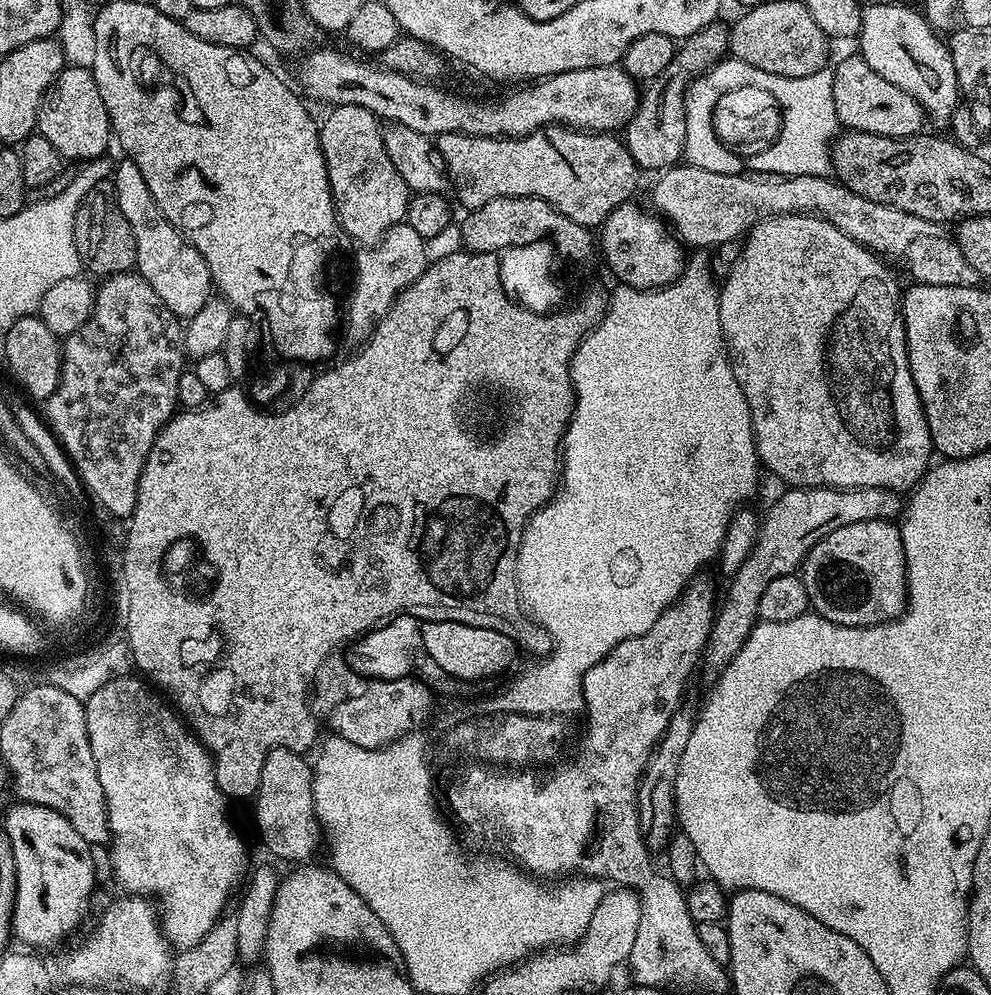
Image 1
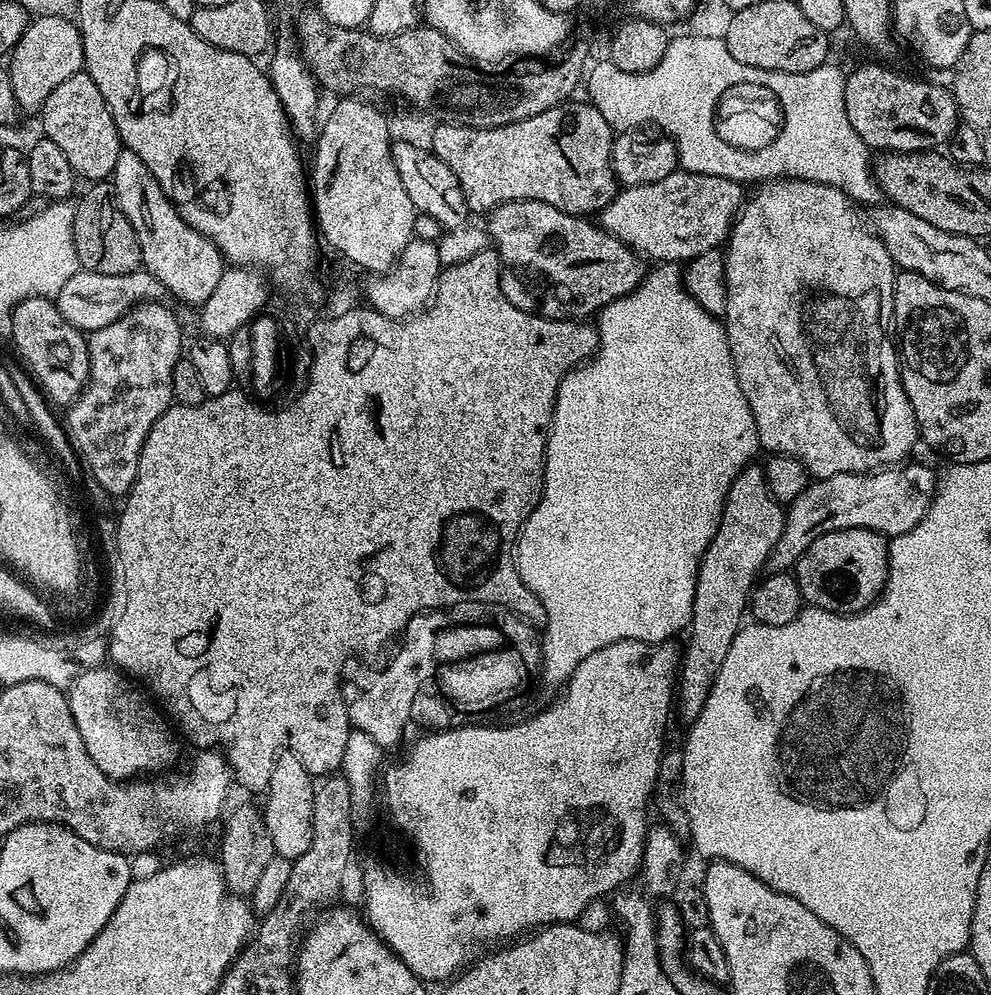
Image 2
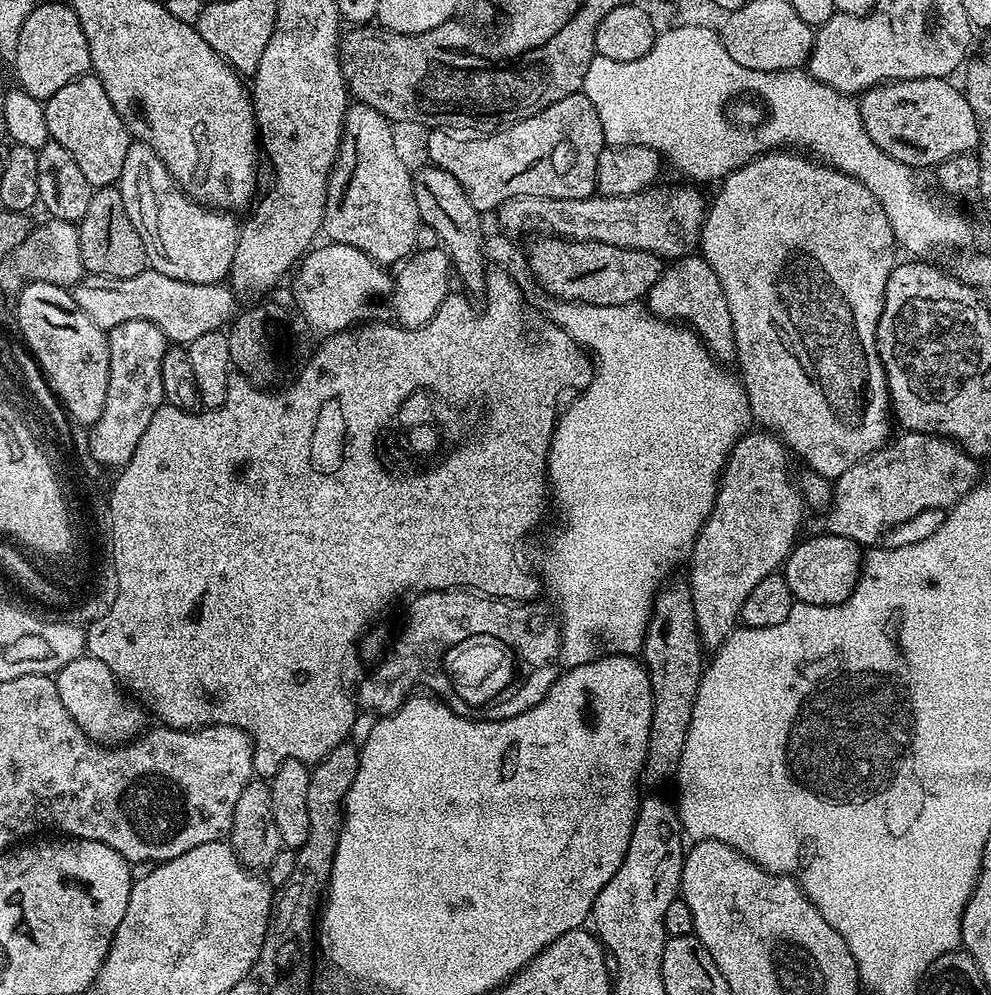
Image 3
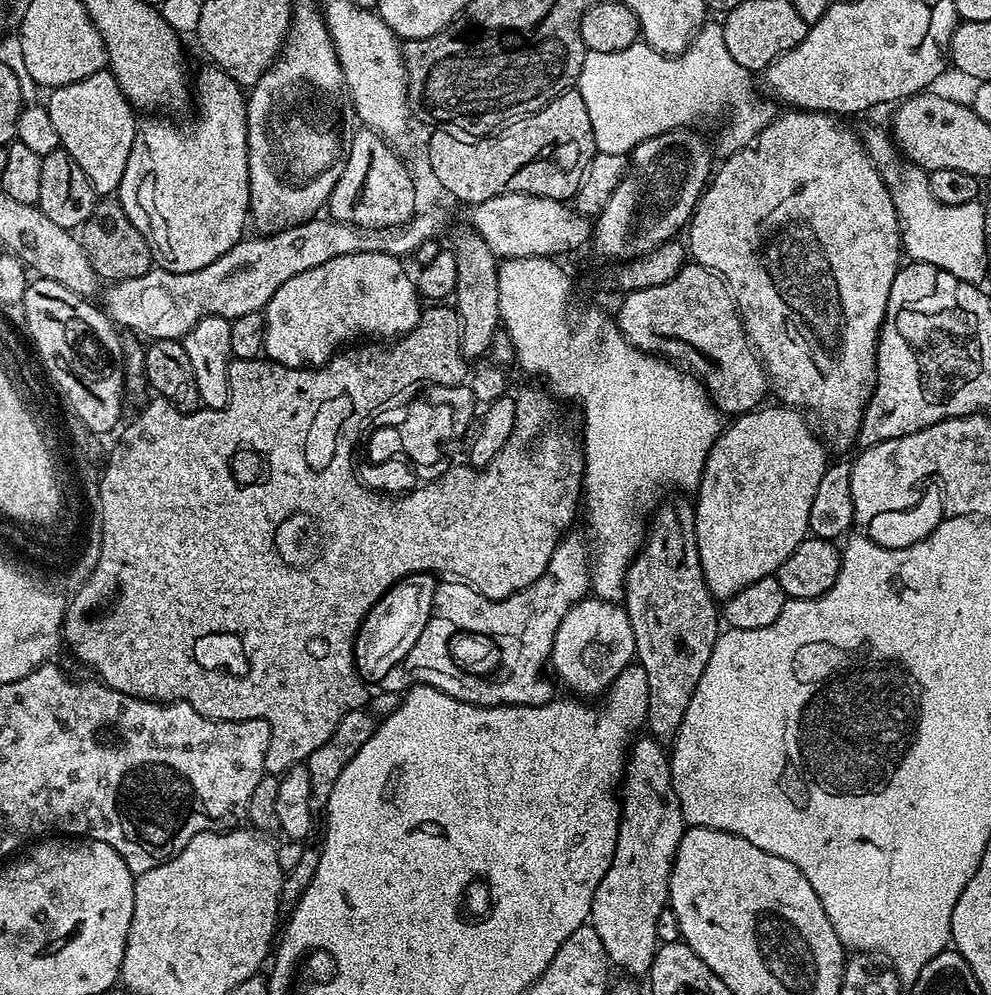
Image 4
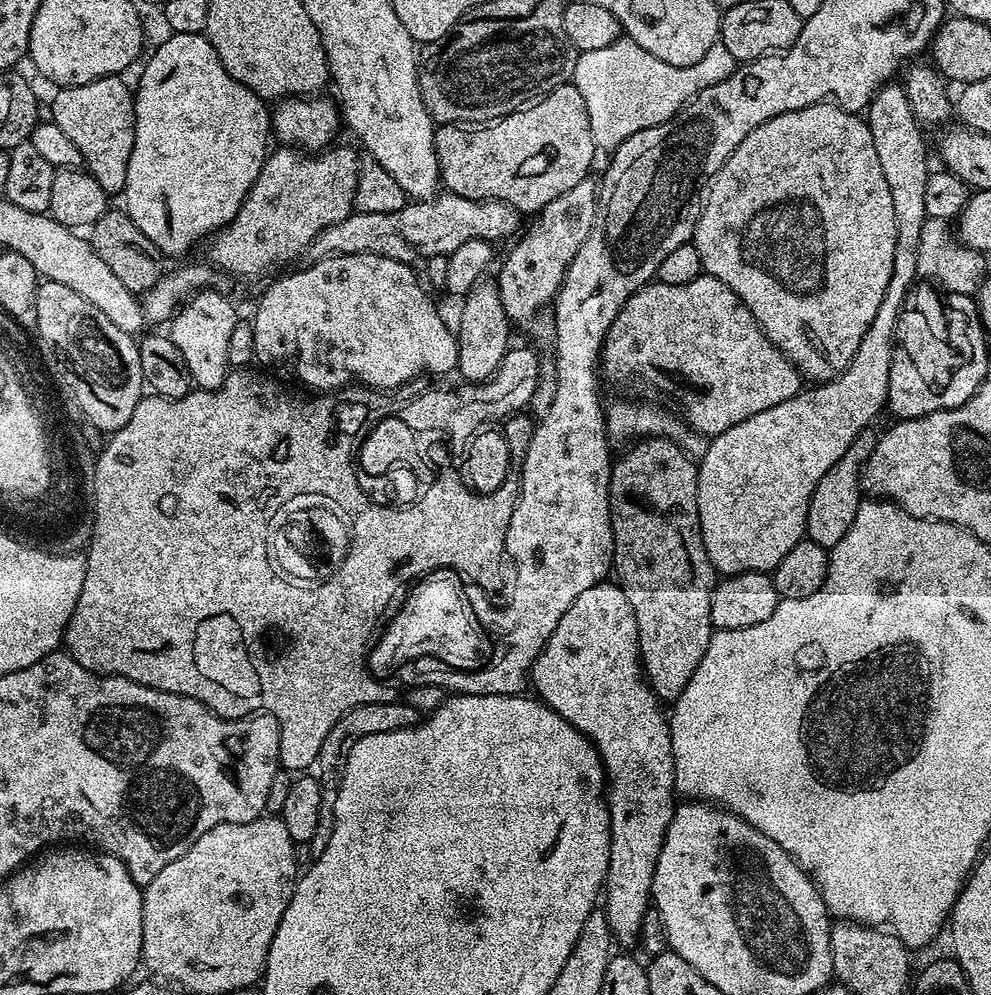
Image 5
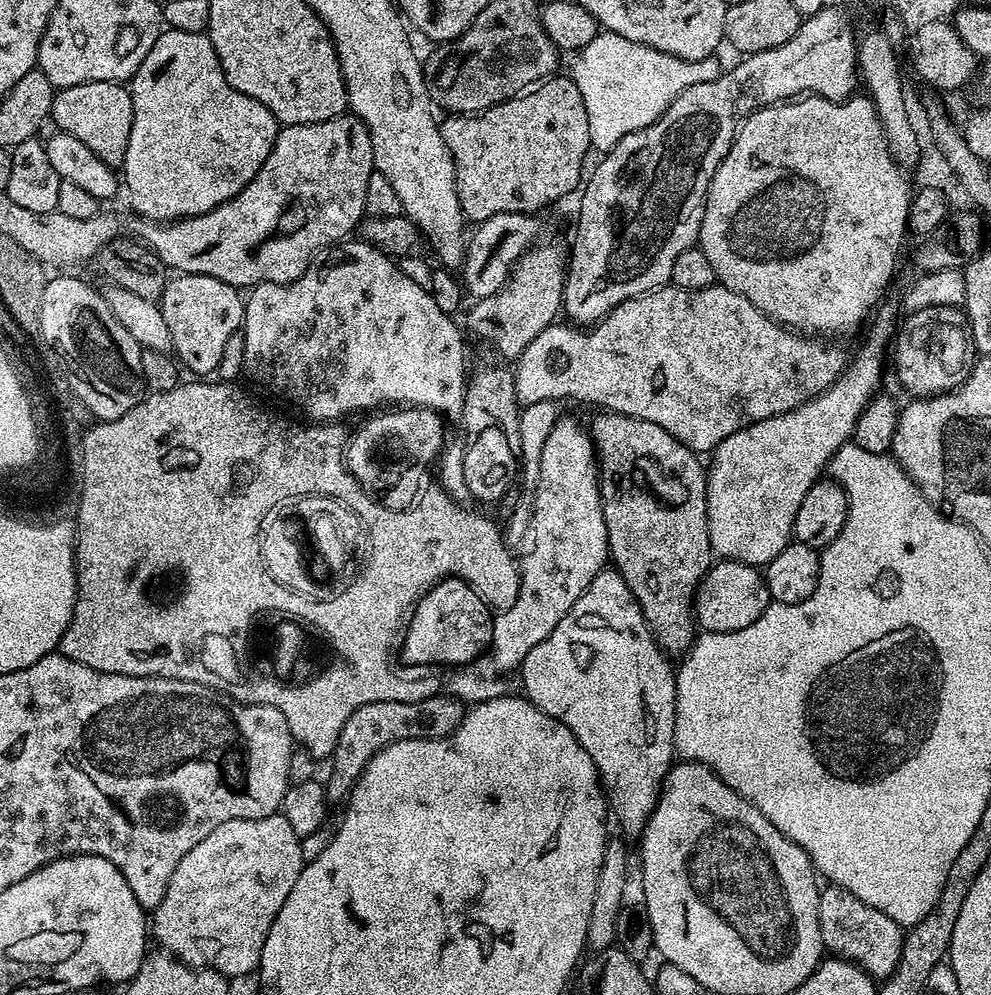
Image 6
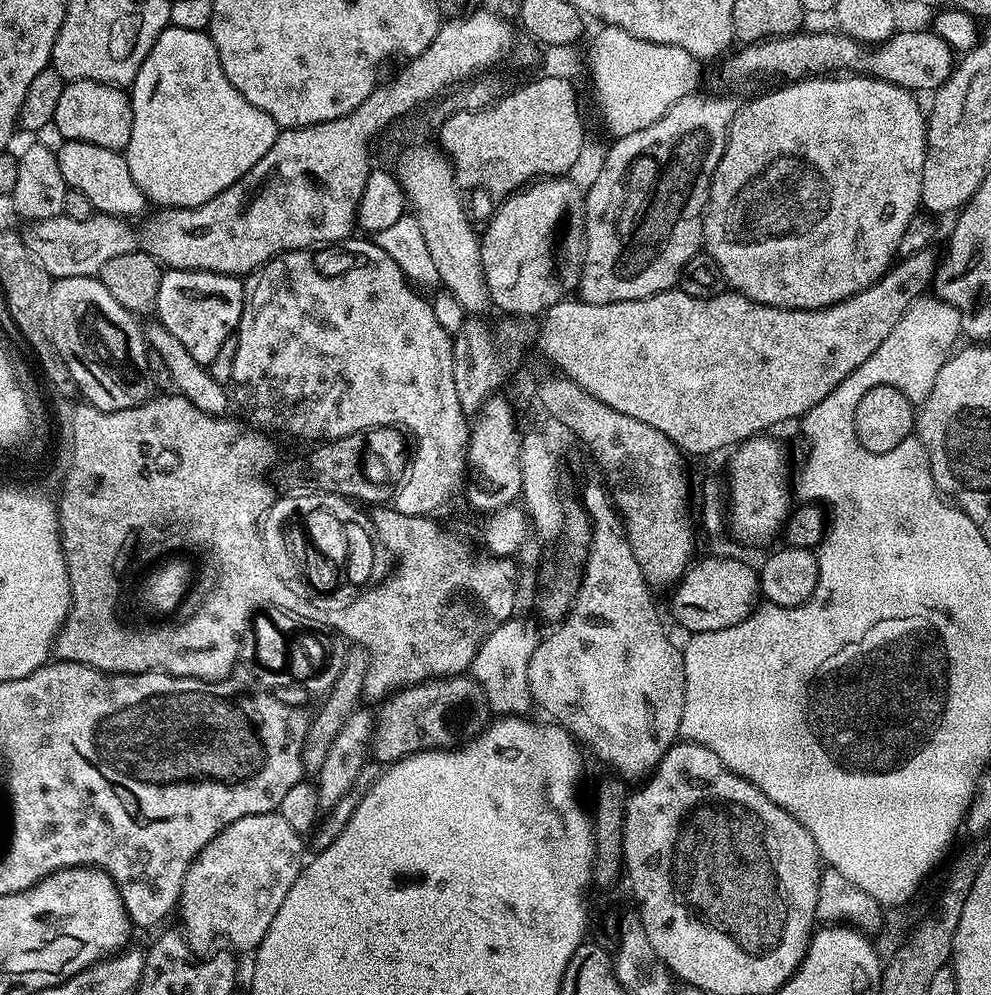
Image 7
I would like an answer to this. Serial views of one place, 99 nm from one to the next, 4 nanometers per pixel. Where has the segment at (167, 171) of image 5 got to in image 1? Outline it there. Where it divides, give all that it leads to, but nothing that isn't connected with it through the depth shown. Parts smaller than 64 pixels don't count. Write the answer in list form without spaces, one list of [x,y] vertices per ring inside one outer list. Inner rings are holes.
[[[131,158],[121,161],[114,168],[114,183],[118,210],[126,214],[126,222],[130,222],[130,230],[134,230],[135,271],[154,286],[154,294],[162,298],[173,317],[187,318],[198,314],[214,292],[206,258],[198,254],[192,243],[164,217],[162,210],[158,210],[158,202],[154,202],[154,194],[150,194],[150,186],[146,186],[146,178],[142,178],[142,170],[138,170],[136,163]]]

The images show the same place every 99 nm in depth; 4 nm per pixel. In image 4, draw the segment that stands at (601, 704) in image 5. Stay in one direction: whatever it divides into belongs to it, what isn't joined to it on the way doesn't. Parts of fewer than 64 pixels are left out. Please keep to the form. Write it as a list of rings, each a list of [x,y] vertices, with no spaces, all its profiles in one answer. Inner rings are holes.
[[[585,598],[562,618],[562,626],[554,634],[550,668],[556,671],[555,679],[572,691],[569,693],[580,698],[600,698],[625,666],[633,663],[635,655],[634,630],[630,630],[630,618],[623,603]],[[651,738],[639,740],[631,745],[624,765],[620,829],[614,846],[612,865],[610,870],[606,870],[606,878],[598,882],[598,890],[594,890],[590,917],[592,928],[598,930],[598,938],[602,938],[602,946],[609,961],[624,971],[621,973],[632,978],[647,977],[654,962],[654,954],[658,947],[655,926],[658,925],[658,916],[668,904],[668,879],[672,873],[678,842],[682,842],[682,834],[686,827],[682,806],[672,785],[672,766],[665,745]]]

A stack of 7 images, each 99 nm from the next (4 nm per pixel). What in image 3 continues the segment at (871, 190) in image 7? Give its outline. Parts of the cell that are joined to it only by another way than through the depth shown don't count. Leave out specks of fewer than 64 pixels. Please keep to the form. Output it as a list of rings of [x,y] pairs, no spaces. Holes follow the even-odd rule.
[[[796,150],[765,152],[755,160],[748,161],[746,166],[724,177],[719,181],[717,188],[720,189],[717,190],[716,197],[713,200],[711,197],[704,213],[698,252],[706,262],[710,262],[714,274],[718,274],[722,290],[726,294],[726,306],[730,306],[736,343],[735,363],[740,364],[739,375],[742,377],[742,392],[748,402],[748,412],[761,429],[779,436],[789,453],[796,455],[797,452],[809,464],[807,467],[811,471],[825,476],[827,480],[835,481],[836,477],[850,470],[850,466],[865,460],[867,456],[873,456],[890,440],[888,383],[876,349],[876,331],[884,309],[886,282],[898,260],[896,257],[898,245],[890,222],[886,218],[886,210],[882,210],[878,198],[874,198],[874,194],[870,194],[870,190],[866,190],[862,182]]]

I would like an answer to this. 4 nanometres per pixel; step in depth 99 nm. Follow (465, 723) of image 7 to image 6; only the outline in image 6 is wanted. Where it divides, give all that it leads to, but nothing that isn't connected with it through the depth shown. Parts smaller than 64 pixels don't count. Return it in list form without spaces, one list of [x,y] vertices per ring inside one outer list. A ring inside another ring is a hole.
[[[443,694],[426,698],[421,704],[370,702],[366,706],[358,706],[358,710],[354,710],[354,714],[346,718],[346,726],[342,726],[342,734],[338,734],[338,742],[330,757],[332,773],[326,779],[329,801],[343,801],[364,773],[370,758],[386,746],[403,740],[437,740],[448,736],[460,725],[465,711],[464,704]]]

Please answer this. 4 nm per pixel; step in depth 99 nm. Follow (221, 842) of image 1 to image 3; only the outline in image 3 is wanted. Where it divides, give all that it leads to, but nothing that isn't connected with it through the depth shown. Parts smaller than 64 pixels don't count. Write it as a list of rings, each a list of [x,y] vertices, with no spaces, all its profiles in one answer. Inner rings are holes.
[[[87,654],[74,658],[74,662],[66,662],[66,666],[55,673],[54,679],[62,706],[66,706],[70,718],[74,718],[74,722],[78,722],[80,729],[95,743],[118,746],[135,740],[145,731],[145,709],[131,695],[126,694],[114,674],[110,674],[110,666],[98,662],[98,658]]]

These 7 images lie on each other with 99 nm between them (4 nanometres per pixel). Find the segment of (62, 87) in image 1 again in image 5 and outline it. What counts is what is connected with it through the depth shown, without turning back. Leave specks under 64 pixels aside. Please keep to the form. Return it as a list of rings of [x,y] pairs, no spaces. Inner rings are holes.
[[[103,76],[82,86],[60,88],[52,100],[51,123],[56,124],[78,146],[84,159],[83,167],[92,175],[94,182],[109,194],[123,193],[126,186],[126,170],[130,166],[130,150],[134,150],[134,126],[136,125],[136,102],[131,87],[123,84],[120,76]]]

